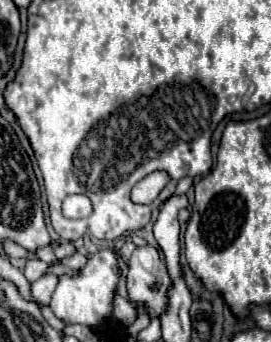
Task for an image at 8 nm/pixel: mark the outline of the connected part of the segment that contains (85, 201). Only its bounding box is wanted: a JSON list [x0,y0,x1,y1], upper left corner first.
[63,194,93,218]

